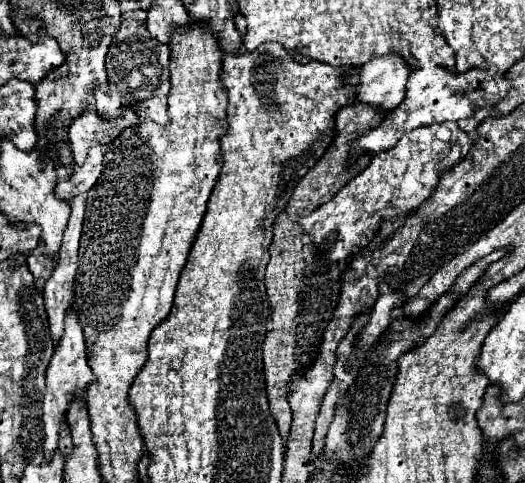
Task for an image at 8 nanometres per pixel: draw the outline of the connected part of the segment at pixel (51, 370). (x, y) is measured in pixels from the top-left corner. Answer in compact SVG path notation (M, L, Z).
M69 309L65 313L65 333L59 339L55 353L47 365L45 371L45 379L47 379L47 387L45 387L45 397L43 397L43 429L45 429L45 441L43 441L43 449L45 449L45 459L49 459L49 455L53 455L53 451L57 449L57 439L59 439L59 423L65 415L65 411L69 409L69 401L73 397L79 397L87 383L91 383L95 377L87 365L87 351L85 351L85 339L83 339L83 331L79 325L79 319L75 315L73 309Z

